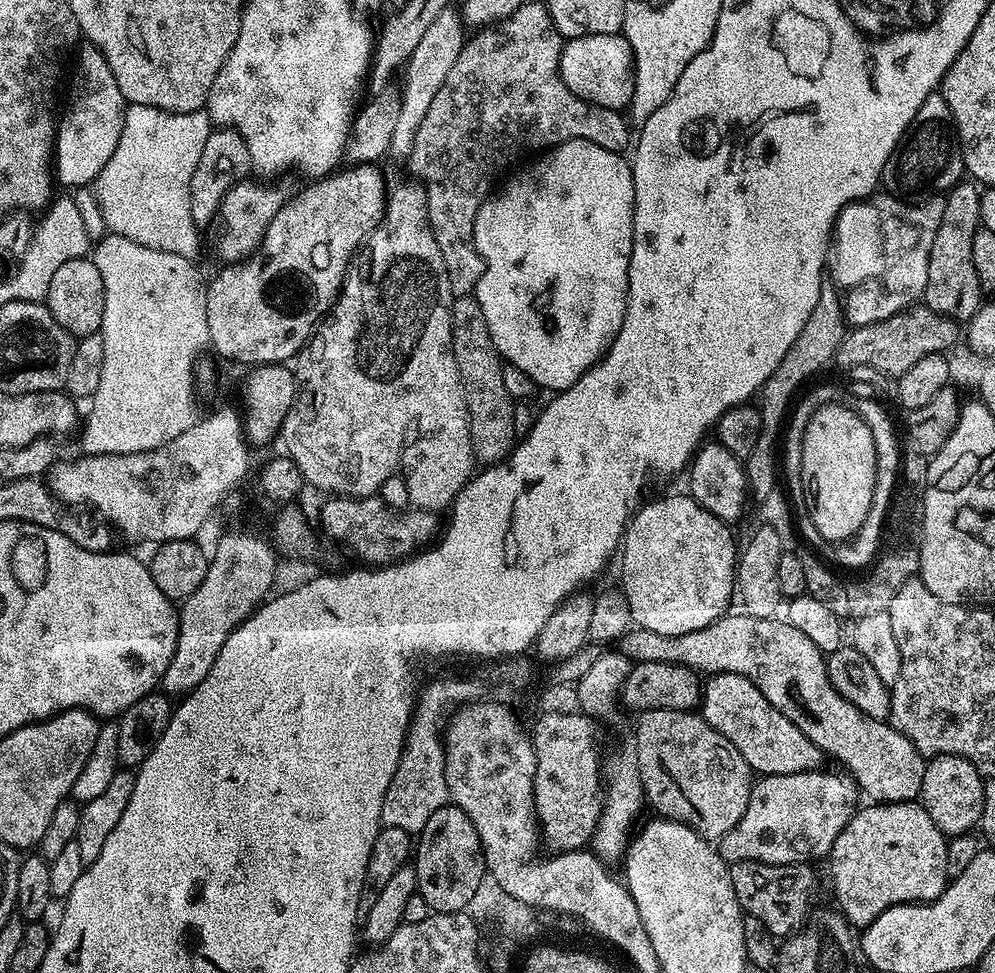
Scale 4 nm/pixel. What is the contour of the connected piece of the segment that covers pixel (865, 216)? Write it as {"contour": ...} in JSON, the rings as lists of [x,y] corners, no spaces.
{"contour":[[[878,192],[862,201],[848,204],[839,214],[836,227],[833,229],[833,238],[829,241],[826,270],[834,281],[846,286],[855,286],[868,280],[880,280],[884,272],[888,272],[888,228],[884,228],[884,212],[880,212],[880,204],[889,200],[891,193]]]}

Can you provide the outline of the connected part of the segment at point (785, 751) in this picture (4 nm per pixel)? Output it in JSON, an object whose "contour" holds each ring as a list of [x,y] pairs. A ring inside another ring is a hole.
{"contour":[[[729,672],[709,675],[702,684],[702,695],[698,705],[699,715],[718,730],[726,742],[734,742],[734,750],[746,758],[753,773],[765,776],[785,776],[799,772],[811,772],[821,767],[822,753],[786,714],[778,714],[770,702],[746,678]]]}

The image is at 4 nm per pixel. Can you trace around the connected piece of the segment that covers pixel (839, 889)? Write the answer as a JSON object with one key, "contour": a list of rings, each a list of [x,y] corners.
{"contour":[[[872,802],[869,808],[861,807],[850,818],[850,822],[834,838],[830,853],[832,860],[832,888],[836,891],[839,911],[853,929],[863,930],[886,910],[899,904],[926,904],[944,893],[950,883],[946,866],[948,840],[943,832],[934,826],[934,818],[926,814],[923,804],[881,804]]]}

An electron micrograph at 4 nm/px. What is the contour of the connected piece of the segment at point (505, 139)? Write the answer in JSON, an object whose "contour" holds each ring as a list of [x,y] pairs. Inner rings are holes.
{"contour":[[[530,2],[514,14],[491,26],[485,26],[475,33],[476,37],[465,39],[462,54],[454,62],[446,82],[442,82],[418,134],[414,146],[406,157],[406,164],[415,179],[424,186],[426,206],[430,218],[430,230],[438,250],[442,250],[442,262],[446,262],[446,278],[450,278],[453,297],[470,296],[475,293],[484,273],[484,260],[478,254],[474,242],[474,222],[485,200],[493,191],[492,183],[503,168],[508,168],[519,156],[527,152],[540,154],[551,150],[567,140],[585,140],[621,154],[629,151],[633,143],[633,133],[628,133],[630,124],[615,108],[599,108],[578,98],[562,82],[560,77],[560,55],[566,40],[554,26],[547,7],[543,3]]]}

